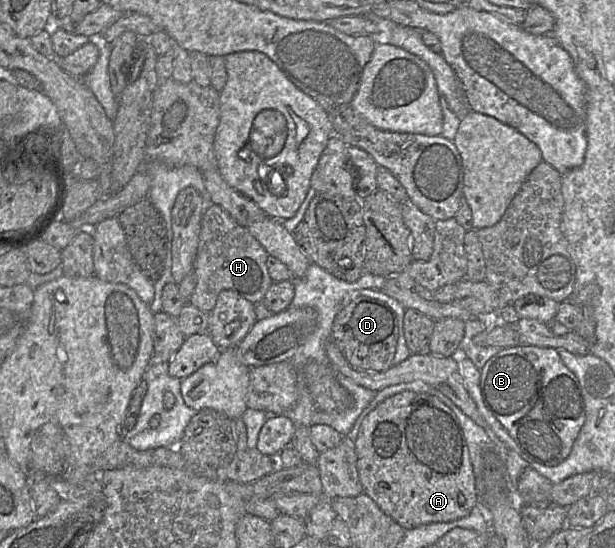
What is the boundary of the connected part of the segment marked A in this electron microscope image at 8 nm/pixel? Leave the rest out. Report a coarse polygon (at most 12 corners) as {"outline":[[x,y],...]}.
{"outline":[[407,390],[364,418],[363,493],[405,530],[479,502],[460,423]]}

